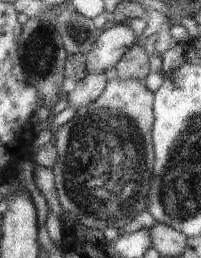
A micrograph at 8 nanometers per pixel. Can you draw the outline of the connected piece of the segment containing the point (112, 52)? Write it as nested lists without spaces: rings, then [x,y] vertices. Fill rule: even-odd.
[[[109,24],[86,55],[89,73],[104,73],[138,44],[135,32],[125,24]]]

